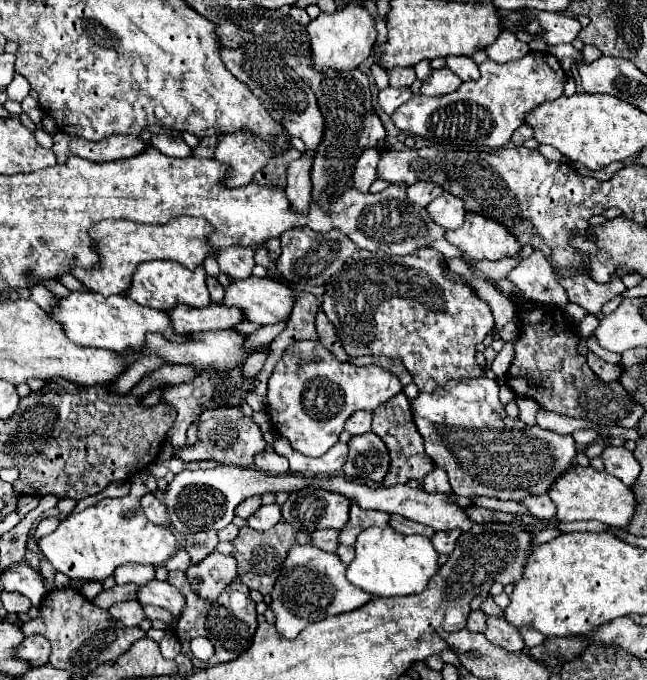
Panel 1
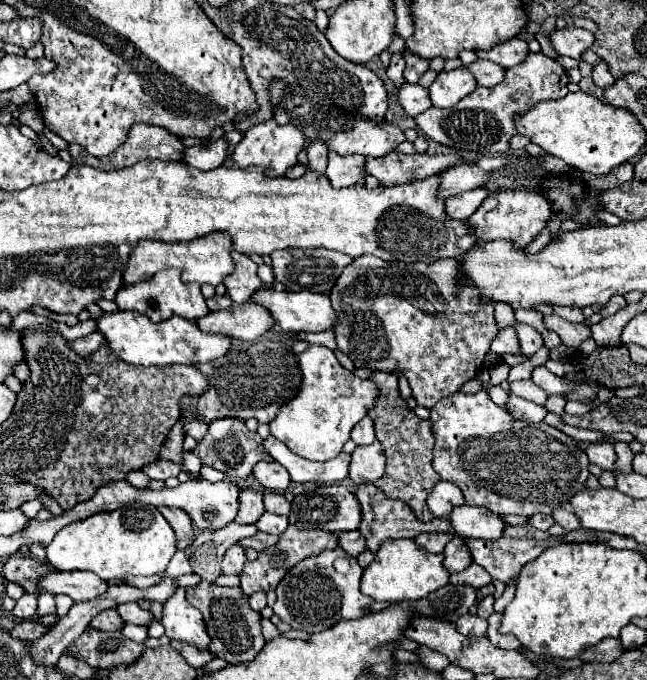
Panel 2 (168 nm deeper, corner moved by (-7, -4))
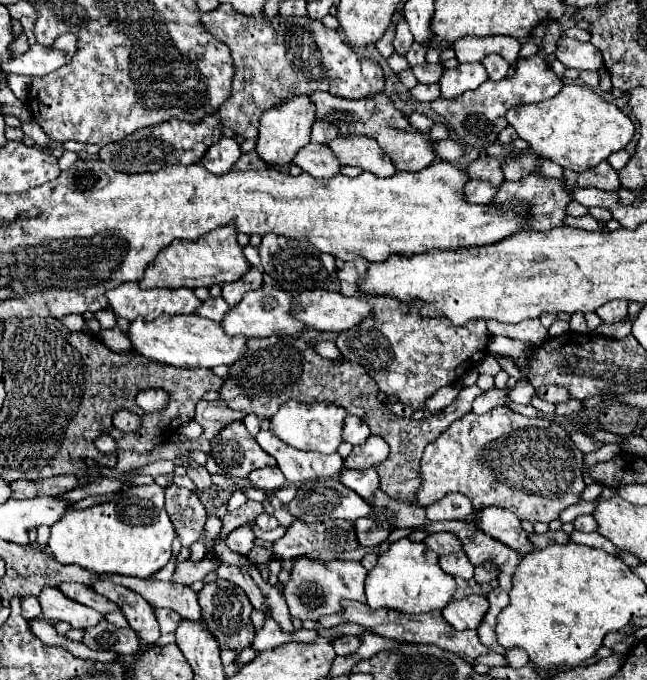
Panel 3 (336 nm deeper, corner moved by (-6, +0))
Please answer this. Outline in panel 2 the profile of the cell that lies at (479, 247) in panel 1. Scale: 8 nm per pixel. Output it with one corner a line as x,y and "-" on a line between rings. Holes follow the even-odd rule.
501,191
501,193
491,193
491,197
487,197
483,205
469,217
467,225
475,229
473,231
477,237
475,245
485,245
487,241
495,239
509,239
515,241
515,245
519,247
527,247
547,225
549,217
551,217
551,207
547,205
545,197
527,191
505,191
505,193

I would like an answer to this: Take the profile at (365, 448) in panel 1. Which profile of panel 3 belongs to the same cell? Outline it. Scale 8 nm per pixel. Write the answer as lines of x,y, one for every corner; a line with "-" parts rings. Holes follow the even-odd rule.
370,435
366,439
366,443
352,447
352,453
346,457
344,467
348,467
348,469
368,469
368,467
384,461
386,455
388,455
388,443
378,435

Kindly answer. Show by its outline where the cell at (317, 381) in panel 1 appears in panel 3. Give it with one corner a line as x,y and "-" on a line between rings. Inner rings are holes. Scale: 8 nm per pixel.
286,401
278,413
272,417
270,431
288,443
294,449
300,451
320,451
320,453
334,453
338,445
342,443
342,423
348,413
336,405
330,403
298,403
298,401

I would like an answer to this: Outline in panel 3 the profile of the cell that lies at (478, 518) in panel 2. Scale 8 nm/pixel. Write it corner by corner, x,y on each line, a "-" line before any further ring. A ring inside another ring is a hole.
486,507
482,509
482,513
474,513
474,519
480,523
480,529
488,537
500,541
502,545
508,545
520,555
532,553
536,549
534,543
528,539
528,533
522,529
520,519
502,507

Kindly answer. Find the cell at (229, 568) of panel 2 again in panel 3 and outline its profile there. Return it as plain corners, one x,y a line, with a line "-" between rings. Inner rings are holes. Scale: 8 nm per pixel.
242,525
242,527
234,529
226,537
226,545
238,555
248,555
250,549
254,547
254,531
250,529
250,525

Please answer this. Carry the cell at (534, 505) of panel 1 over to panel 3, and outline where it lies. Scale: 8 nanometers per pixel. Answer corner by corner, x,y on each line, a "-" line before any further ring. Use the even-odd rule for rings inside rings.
580,515
580,517
576,517
576,521
574,521
574,529
576,529
576,531
584,531
584,533
592,533
592,531
596,531
594,517
592,517
592,515

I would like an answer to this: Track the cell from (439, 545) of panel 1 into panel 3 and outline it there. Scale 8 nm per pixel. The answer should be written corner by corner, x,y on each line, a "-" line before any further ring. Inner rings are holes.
460,551
460,553
450,553
450,555
442,555
442,557
438,559
438,563
440,563
440,567
442,567
448,575
452,575
452,577
462,577
462,579
466,579
466,581
474,577
474,565
470,563
470,559
466,557
464,551

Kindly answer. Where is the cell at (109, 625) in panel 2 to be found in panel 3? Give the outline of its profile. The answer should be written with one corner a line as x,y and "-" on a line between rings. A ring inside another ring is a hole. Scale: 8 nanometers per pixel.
56,587
42,589
42,593
38,595
38,601
40,601
42,615
46,621
66,621
76,629
88,629
104,619
102,613
98,613
86,605
80,605
76,601
70,601

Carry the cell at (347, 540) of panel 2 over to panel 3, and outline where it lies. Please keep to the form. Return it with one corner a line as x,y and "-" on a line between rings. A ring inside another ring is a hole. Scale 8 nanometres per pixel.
360,517
356,521
356,535
358,535
358,541
362,547
374,547
374,545
380,545
382,541
388,539
390,535
390,525
386,525
386,521
380,521
376,523
374,517

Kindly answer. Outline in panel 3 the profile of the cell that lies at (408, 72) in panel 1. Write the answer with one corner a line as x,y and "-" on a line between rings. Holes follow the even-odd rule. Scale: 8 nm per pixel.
412,43
412,47
410,47
410,51
406,53
406,59
408,59
408,63
414,67
414,65
422,65
422,63
426,63
426,47
422,47
422,45
418,45
418,43

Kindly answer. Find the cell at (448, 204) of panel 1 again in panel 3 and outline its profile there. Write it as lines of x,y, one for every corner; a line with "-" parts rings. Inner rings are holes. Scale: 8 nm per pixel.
470,179
466,189
464,189
464,195
468,201
472,203
482,203
482,205
488,205
494,201
494,195
496,195
496,187
490,185
488,181
478,181
478,179

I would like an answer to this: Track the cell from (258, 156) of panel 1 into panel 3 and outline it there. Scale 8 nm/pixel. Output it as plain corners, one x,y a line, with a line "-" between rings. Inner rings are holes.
294,95
278,107
270,107
260,115
260,133
256,151
266,165
290,165
296,153
310,143
310,127
314,123
314,103
310,95

